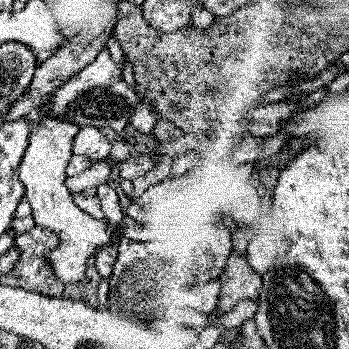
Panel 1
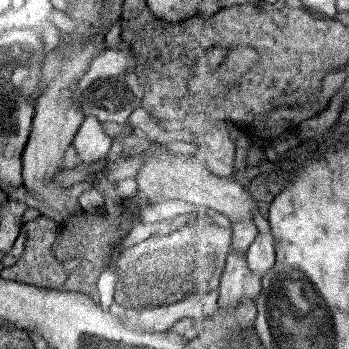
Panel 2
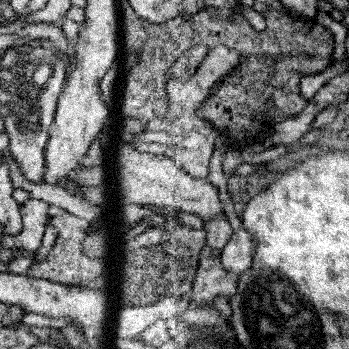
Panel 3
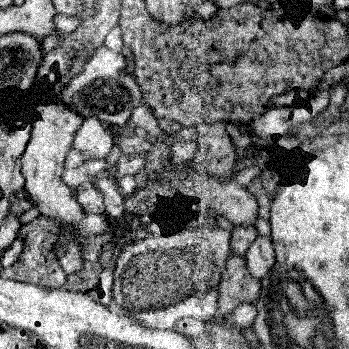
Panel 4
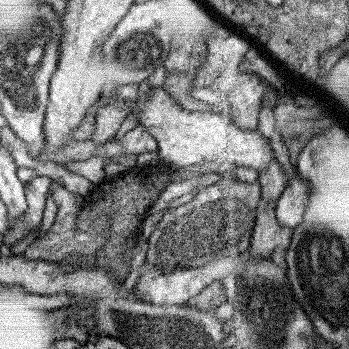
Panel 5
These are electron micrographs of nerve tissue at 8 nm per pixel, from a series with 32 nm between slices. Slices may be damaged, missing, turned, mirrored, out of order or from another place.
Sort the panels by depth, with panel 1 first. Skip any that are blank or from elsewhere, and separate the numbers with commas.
1, 4, 2, 3, 5

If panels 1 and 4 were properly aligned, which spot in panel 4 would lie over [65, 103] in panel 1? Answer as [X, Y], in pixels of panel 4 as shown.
[66, 96]

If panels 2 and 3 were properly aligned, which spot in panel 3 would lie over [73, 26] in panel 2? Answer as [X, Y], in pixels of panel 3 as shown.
[92, 24]

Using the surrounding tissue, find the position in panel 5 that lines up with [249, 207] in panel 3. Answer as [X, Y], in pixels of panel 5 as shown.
[305, 153]

